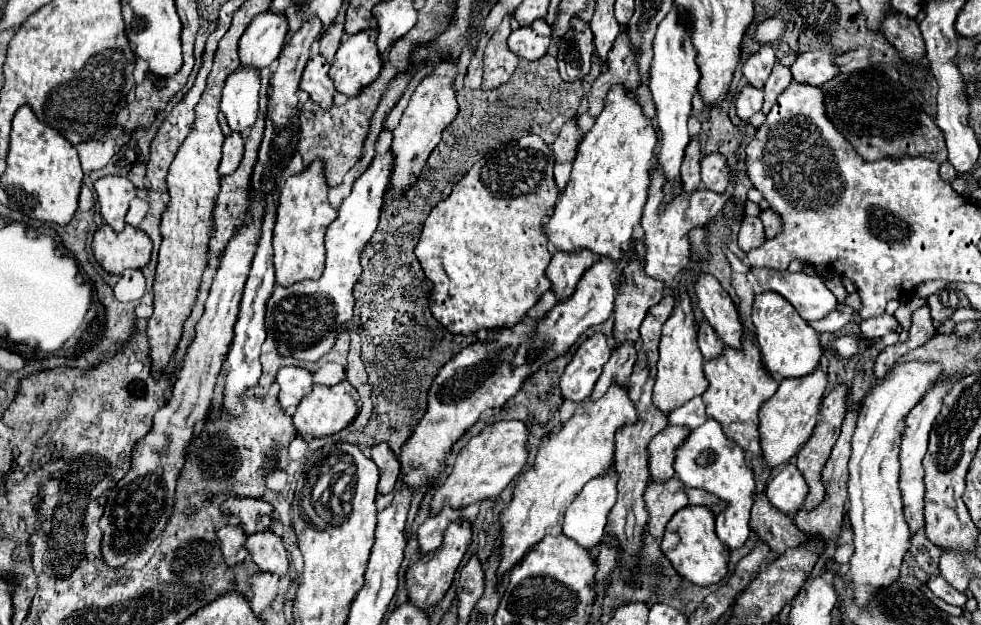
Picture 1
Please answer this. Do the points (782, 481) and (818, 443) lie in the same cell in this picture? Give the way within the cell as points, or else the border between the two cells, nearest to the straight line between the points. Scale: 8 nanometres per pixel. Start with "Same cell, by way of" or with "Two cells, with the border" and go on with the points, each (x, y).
Two cells, with the border (794, 461), (809, 487), (807, 497), (801, 504), (800, 509)

